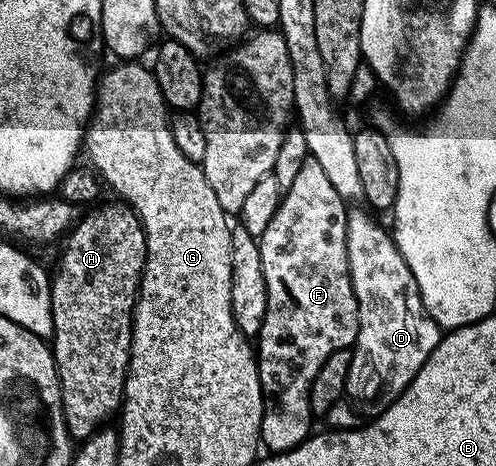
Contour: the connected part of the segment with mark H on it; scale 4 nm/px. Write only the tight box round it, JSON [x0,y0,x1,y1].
[50,202,146,442]

